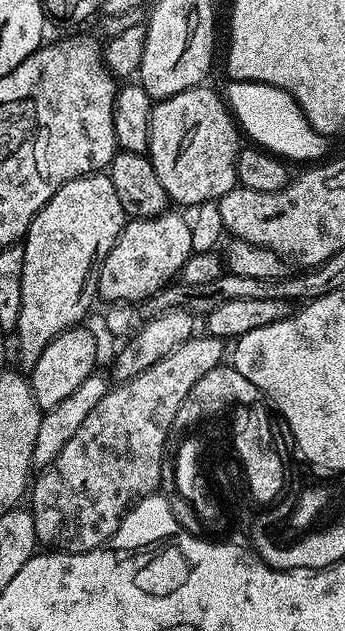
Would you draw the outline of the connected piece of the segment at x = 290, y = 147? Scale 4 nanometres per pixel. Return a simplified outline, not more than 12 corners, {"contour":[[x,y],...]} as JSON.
{"contour":[[232,81],[227,104],[259,148],[316,163],[329,138],[286,91]]}

